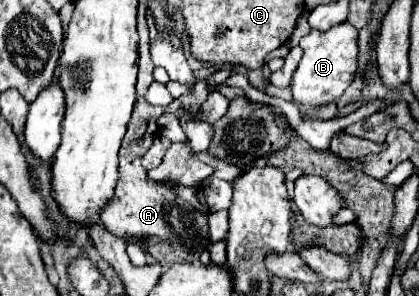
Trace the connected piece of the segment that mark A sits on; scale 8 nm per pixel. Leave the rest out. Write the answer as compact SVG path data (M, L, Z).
M217 71L197 83L197 95L187 93L179 99L173 99L173 103L167 107L153 107L147 101L139 101L135 105L133 117L127 125L127 133L123 137L123 145L119 151L119 181L115 187L115 197L101 213L101 223L111 235L123 239L125 243L135 243L135 241L141 241L147 237L157 237L159 243L147 245L145 251L161 265L199 263L199 255L205 249L209 249L209 245L211 245L207 213L197 211L191 203L185 203L185 199L181 199L177 193L171 191L171 187L180 185L178 181L167 180L162 185L147 177L143 171L143 165L141 165L141 157L143 157L145 149L151 147L151 143L159 131L157 119L163 113L175 113L177 117L181 117L185 113L195 115L211 92L210 87L225 83L229 77L230 72Z

